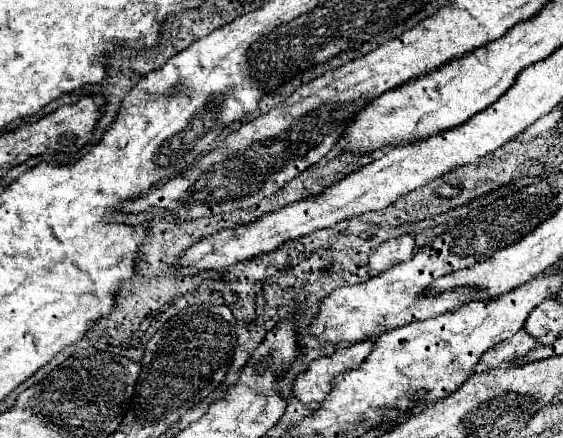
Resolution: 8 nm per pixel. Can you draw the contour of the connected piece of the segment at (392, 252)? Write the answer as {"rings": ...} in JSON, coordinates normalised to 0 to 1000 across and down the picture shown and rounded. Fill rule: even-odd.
{"rings":[[[714,537],[696,550],[682,550],[654,591],[657,623],[679,623],[707,600],[725,596],[735,582],[735,537]]]}

